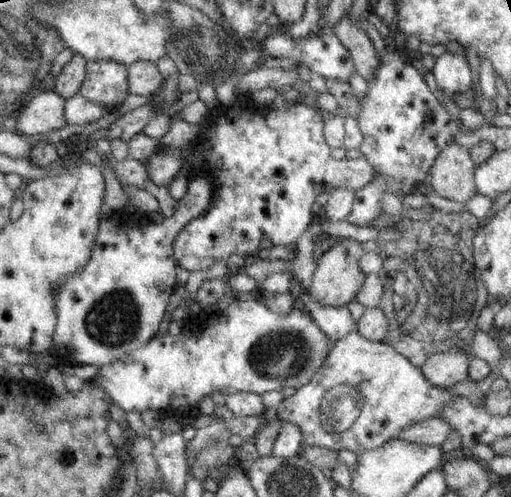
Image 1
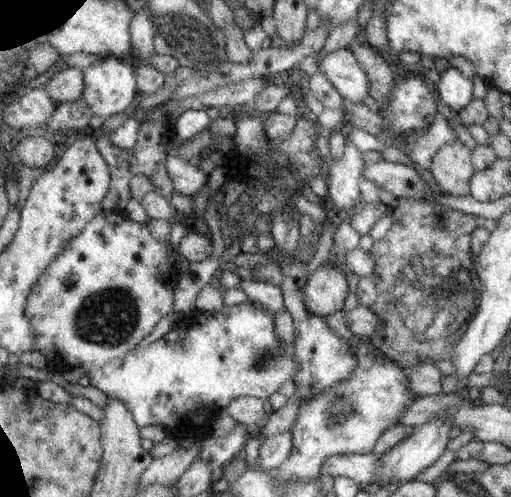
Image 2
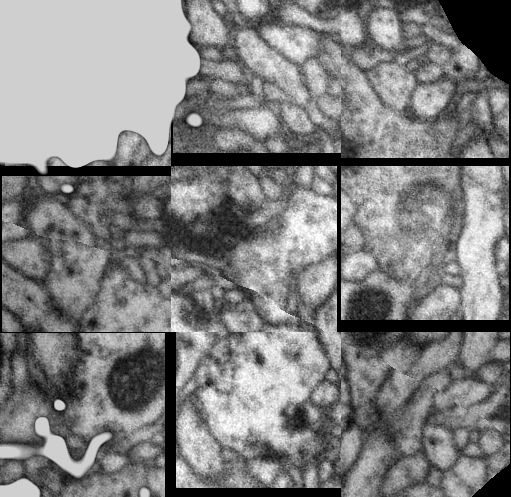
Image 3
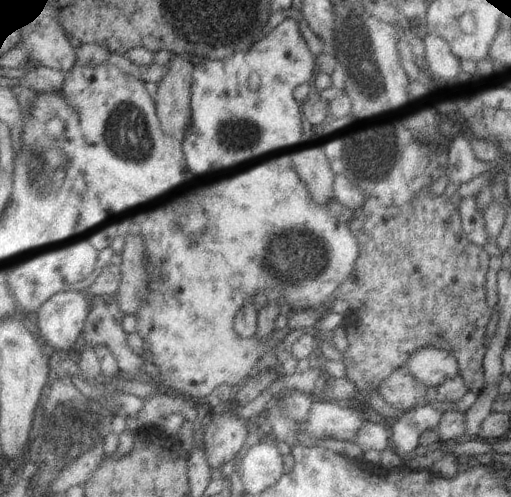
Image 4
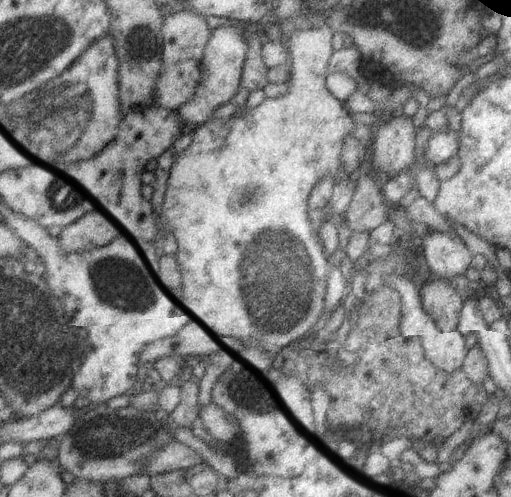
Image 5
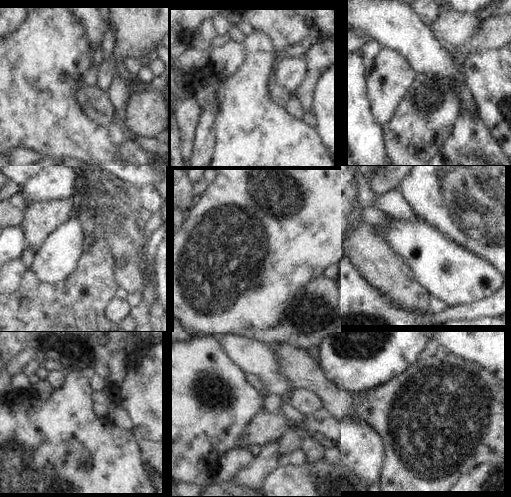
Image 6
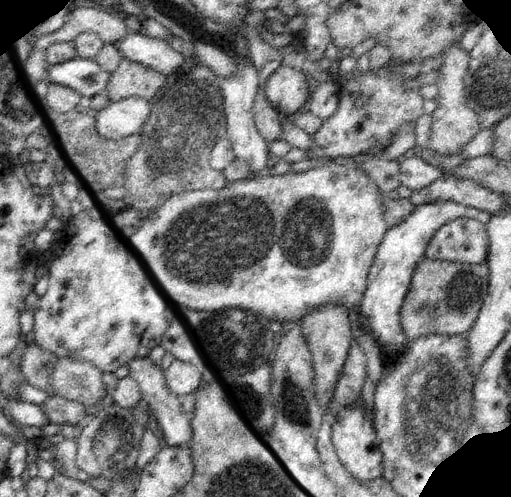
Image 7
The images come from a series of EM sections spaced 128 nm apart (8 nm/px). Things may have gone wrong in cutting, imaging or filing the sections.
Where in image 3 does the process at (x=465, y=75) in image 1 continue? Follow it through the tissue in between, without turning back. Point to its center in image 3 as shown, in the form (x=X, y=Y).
(x=384, y=26)

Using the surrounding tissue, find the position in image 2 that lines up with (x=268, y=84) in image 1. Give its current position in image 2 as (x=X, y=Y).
(x=269, y=85)

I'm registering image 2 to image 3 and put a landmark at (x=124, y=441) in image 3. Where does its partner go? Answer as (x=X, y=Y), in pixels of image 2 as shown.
(x=62, y=373)

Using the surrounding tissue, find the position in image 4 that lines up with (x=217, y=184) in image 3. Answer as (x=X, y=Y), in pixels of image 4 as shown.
(x=226, y=297)

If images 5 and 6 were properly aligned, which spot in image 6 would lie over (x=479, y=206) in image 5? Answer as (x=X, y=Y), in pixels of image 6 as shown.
(x=48, y=125)

